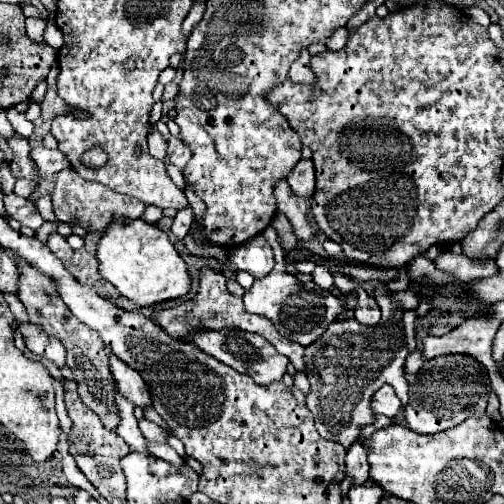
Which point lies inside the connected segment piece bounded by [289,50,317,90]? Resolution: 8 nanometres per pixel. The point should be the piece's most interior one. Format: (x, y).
(299, 72)

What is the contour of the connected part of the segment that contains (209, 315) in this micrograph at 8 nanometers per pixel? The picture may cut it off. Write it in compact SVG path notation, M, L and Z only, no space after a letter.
M201 268L199 272L199 292L193 300L189 302L183 302L181 306L173 306L173 308L165 308L165 310L157 310L157 314L151 316L151 320L163 328L169 336L173 336L175 340L185 340L185 342L191 342L193 334L197 332L207 332L207 330L221 330L221 328L237 328L237 330L243 330L243 332L255 332L255 334L261 334L265 336L275 348L277 352L285 354L291 364L295 366L295 370L299 372L305 372L305 360L303 360L303 346L301 344L293 344L289 338L281 336L277 332L277 328L273 328L273 324L269 324L269 320L265 320L265 316L257 316L257 314L249 314L245 308L243 308L243 302L239 296L233 296L227 286L225 286L225 274L223 272L217 272L213 268Z

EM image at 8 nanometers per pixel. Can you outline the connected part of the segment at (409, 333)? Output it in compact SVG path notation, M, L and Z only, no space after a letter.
M416 309L406 311L403 316L403 330L405 332L406 344L409 354L413 353L416 349L415 341L415 320L417 318Z

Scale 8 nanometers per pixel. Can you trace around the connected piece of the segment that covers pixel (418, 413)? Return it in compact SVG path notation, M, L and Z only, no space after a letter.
M457 354L425 360L415 374L415 382L409 386L409 404L405 408L407 426L419 434L437 434L465 422L467 418L481 418L487 408L489 392L489 374L479 360Z

